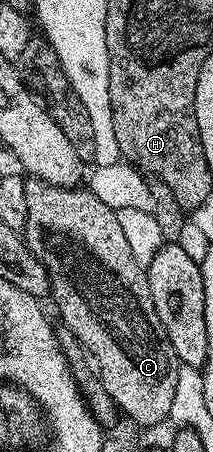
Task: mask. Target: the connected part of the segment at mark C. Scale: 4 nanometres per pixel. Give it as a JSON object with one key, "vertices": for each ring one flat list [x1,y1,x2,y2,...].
{"vertices":[[32,177,25,181,25,208,27,222,21,233,27,249,43,263,46,277,51,277,51,298,59,309,59,318,67,325,68,332,91,353,94,369,105,392,109,392,116,407,122,413,124,410,137,425,166,423,181,363,153,308,144,267,133,260,133,252,129,252,129,244,121,233,121,224,117,224,115,211,103,204,89,188,49,186]]}

